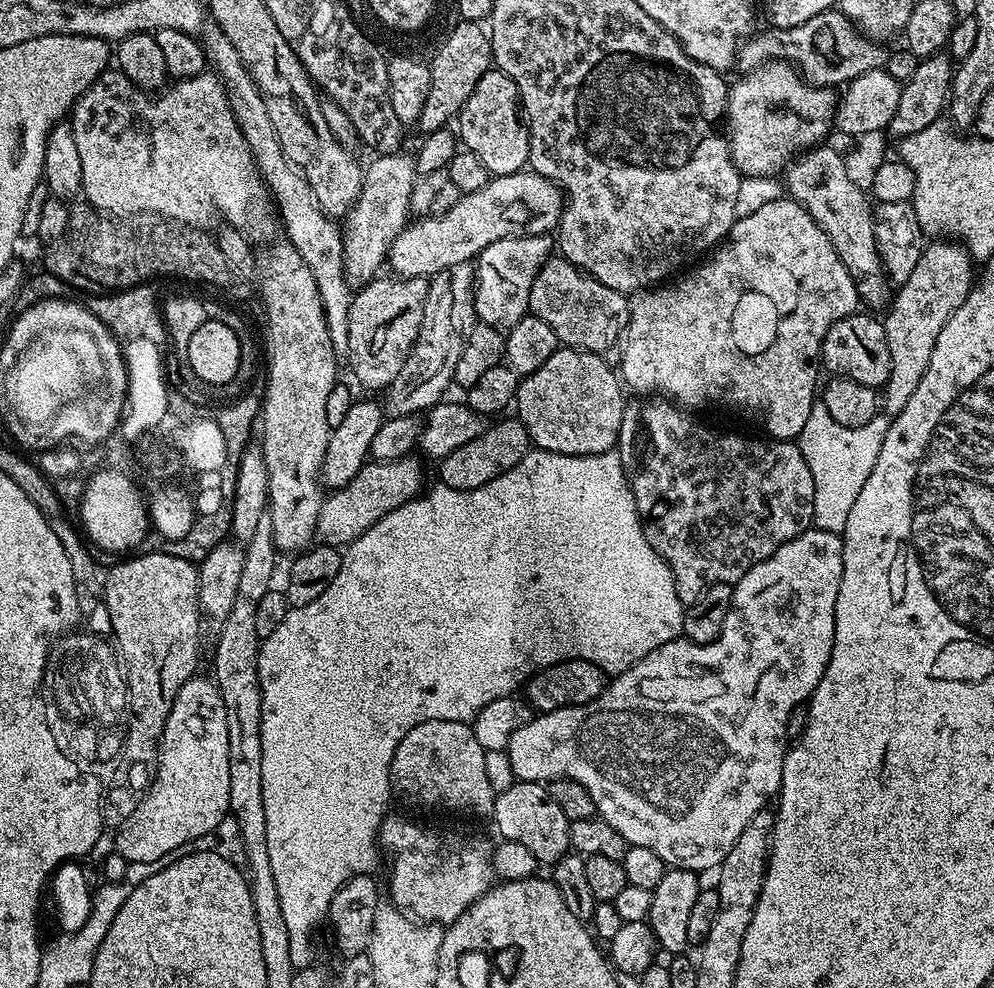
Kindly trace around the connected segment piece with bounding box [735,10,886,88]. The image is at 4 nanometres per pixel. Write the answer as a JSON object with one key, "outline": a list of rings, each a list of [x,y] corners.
{"outline":[[[838,10],[814,14],[814,18],[810,18],[810,22],[802,22],[802,26],[769,27],[767,31],[757,31],[741,44],[735,62],[741,73],[752,72],[771,60],[783,60],[791,64],[809,84],[827,88],[836,84],[847,85],[867,71],[884,68],[886,64],[885,49],[880,49],[875,39],[861,32]]]}

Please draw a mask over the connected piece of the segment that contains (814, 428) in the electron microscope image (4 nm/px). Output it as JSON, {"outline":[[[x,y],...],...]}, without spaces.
{"outline":[[[822,402],[813,403],[810,416],[800,431],[798,443],[802,458],[806,458],[806,466],[810,466],[810,475],[814,477],[812,522],[815,527],[827,532],[843,533],[854,501],[862,491],[862,486],[866,486],[866,478],[870,478],[874,462],[878,462],[878,450],[882,450],[889,423],[887,415],[878,414],[866,422],[866,426],[838,426]]]}

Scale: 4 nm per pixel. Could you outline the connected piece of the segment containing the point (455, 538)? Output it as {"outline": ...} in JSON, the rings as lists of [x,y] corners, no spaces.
{"outline":[[[529,450],[522,458],[522,462],[518,462],[518,466],[514,466],[506,474],[494,478],[494,482],[486,482],[486,486],[478,486],[478,490],[435,487],[432,489],[429,487],[415,500],[398,506],[398,510],[390,510],[390,514],[383,516],[374,526],[370,526],[370,530],[366,530],[353,544],[347,545],[340,558],[338,574],[334,574],[334,582],[330,582],[330,586],[326,586],[326,590],[322,590],[322,594],[318,594],[318,598],[314,598],[314,602],[306,602],[306,606],[298,606],[297,608],[289,607],[285,617],[278,623],[277,629],[263,637],[262,643],[259,645],[257,676],[261,688],[262,806],[265,808],[265,844],[269,854],[270,871],[273,874],[274,890],[278,896],[278,906],[282,912],[282,922],[286,922],[286,938],[290,938],[290,962],[293,969],[307,968],[313,963],[312,935],[316,932],[318,920],[323,921],[325,919],[330,902],[338,889],[350,878],[366,876],[373,871],[372,867],[376,864],[376,852],[378,853],[380,824],[389,811],[388,792],[393,791],[390,769],[394,750],[398,750],[398,742],[402,742],[402,738],[406,738],[406,734],[410,734],[410,730],[414,730],[414,726],[422,726],[422,722],[434,722],[435,720],[470,722],[484,706],[490,706],[490,702],[494,702],[498,698],[506,698],[519,693],[519,688],[521,691],[522,686],[527,685],[528,679],[535,672],[541,672],[544,668],[554,666],[563,660],[585,660],[591,664],[597,664],[605,674],[619,674],[630,666],[634,666],[634,662],[646,658],[646,654],[658,650],[658,646],[662,646],[671,640],[681,639],[684,630],[684,609],[686,605],[678,598],[676,583],[672,577],[670,566],[656,553],[654,546],[650,546],[650,542],[646,542],[644,527],[640,524],[640,515],[636,509],[634,494],[628,485],[619,451],[613,450],[593,456],[567,456],[566,454]]]}

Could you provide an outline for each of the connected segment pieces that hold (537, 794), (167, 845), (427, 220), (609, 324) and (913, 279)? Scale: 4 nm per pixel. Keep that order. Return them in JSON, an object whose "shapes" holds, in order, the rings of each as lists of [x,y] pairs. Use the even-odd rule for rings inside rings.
{"shapes":[[[[517,780],[510,786],[510,790],[497,792],[490,820],[491,823],[496,823],[503,839],[526,846],[526,850],[530,850],[530,854],[534,854],[534,858],[541,865],[557,864],[562,857],[569,855],[572,848],[570,822],[543,783]]],[[[193,678],[184,683],[178,690],[178,694],[172,699],[172,705],[168,711],[168,717],[164,723],[164,733],[160,736],[160,755],[156,761],[156,770],[152,777],[152,783],[148,785],[148,791],[140,797],[138,806],[130,814],[130,818],[123,820],[115,829],[116,846],[115,851],[129,865],[142,862],[157,861],[164,854],[178,849],[178,847],[188,848],[195,845],[198,838],[202,838],[208,831],[217,831],[219,824],[223,822],[224,815],[229,815],[230,808],[230,779],[229,779],[229,761],[227,758],[227,716],[226,707],[223,706],[223,700],[215,683],[211,679],[199,680]]],[[[531,170],[492,176],[488,184],[482,186],[482,190],[463,193],[445,213],[413,219],[394,238],[388,250],[387,267],[392,267],[396,271],[393,273],[400,278],[431,278],[454,264],[467,263],[471,258],[479,256],[483,248],[490,246],[490,242],[498,242],[511,236],[543,236],[551,233],[551,228],[553,231],[560,223],[560,211],[564,209],[565,199],[560,185]]],[[[549,258],[530,286],[528,306],[531,315],[542,318],[542,322],[554,330],[561,345],[580,348],[583,352],[608,354],[615,344],[617,347],[621,343],[624,329],[628,327],[629,303],[625,293],[602,286],[602,282],[580,271],[569,260]]],[[[947,238],[929,243],[918,258],[918,266],[910,270],[910,278],[895,289],[894,297],[887,305],[888,317],[883,317],[886,344],[890,352],[890,374],[882,387],[882,408],[889,417],[894,417],[910,402],[926,366],[930,366],[930,354],[942,334],[942,326],[966,302],[968,293],[974,287],[974,261],[963,244]]]]}

